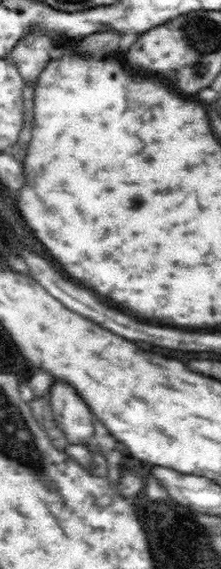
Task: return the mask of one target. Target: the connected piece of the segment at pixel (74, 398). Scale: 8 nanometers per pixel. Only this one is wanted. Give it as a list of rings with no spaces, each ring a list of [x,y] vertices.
[[[57,383],[51,389],[50,406],[57,425],[71,445],[83,445],[93,437],[93,415],[75,389],[67,383]]]

